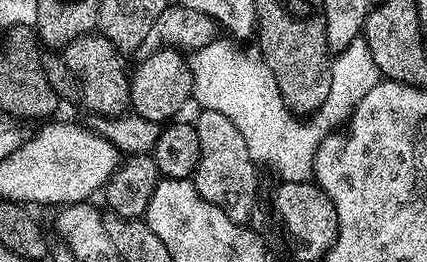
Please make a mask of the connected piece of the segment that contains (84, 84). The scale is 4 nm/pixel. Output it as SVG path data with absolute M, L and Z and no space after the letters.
M98 31L73 39L61 51L63 62L71 68L78 92L83 92L83 105L87 113L101 117L117 117L131 109L131 79L129 69L123 66L124 54Z

